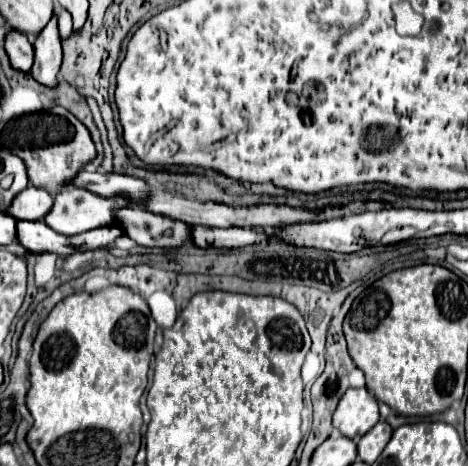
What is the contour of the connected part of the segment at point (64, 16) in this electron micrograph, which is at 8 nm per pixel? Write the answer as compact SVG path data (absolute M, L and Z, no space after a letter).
M58 9L58 29L62 37L68 37L72 31L72 17L68 15L66 9Z

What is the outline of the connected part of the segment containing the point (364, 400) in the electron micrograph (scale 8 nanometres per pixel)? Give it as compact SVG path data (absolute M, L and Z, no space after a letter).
M366 384L362 388L348 389L334 411L334 427L350 439L366 435L380 419L380 403L382 401L370 395Z

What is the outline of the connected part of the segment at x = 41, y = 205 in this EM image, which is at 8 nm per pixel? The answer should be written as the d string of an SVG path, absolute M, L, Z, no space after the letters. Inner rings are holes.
M28 185L24 193L20 193L14 201L8 213L16 219L26 219L26 221L40 221L48 215L52 209L54 197L48 195L48 191L36 191L36 187Z

